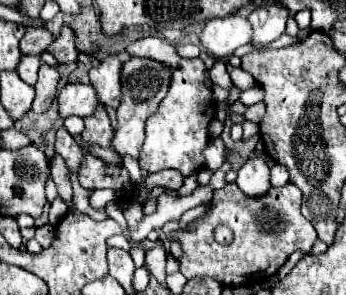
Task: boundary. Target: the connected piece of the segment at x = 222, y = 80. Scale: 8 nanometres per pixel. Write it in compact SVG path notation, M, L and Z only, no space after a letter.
M216 60L214 66L208 70L208 74L210 74L210 78L212 78L212 82L214 82L216 86L220 86L220 88L224 88L224 90L228 90L228 92L234 88L234 84L232 84L228 72L226 72L226 64L224 64L222 60Z

